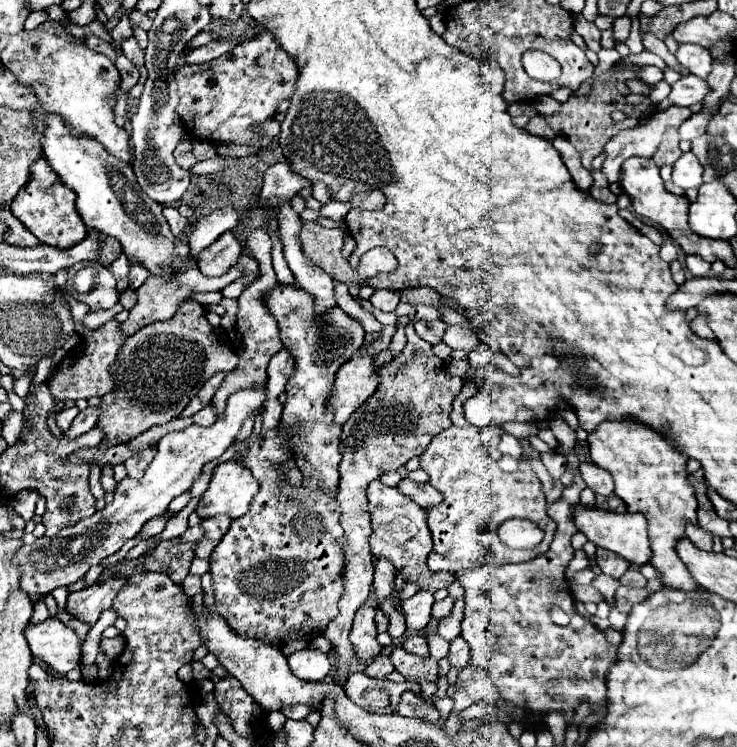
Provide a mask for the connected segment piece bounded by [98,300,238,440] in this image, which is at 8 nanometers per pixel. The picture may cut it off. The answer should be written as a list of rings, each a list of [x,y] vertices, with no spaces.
[[[184,300],[172,320],[154,322],[150,326],[144,326],[136,334],[132,334],[124,346],[118,352],[118,358],[112,366],[114,376],[114,390],[106,396],[102,396],[100,402],[100,420],[98,424],[104,428],[106,438],[122,438],[130,440],[138,436],[140,432],[156,426],[166,424],[170,418],[176,418],[182,414],[186,404],[198,394],[200,386],[216,372],[230,372],[238,366],[238,354],[226,344],[224,334],[220,328],[214,328],[206,320],[206,310],[196,300]]]

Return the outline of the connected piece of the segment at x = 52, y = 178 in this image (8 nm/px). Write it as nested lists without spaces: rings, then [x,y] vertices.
[[[40,158],[40,162],[36,162],[30,170],[30,180],[18,190],[16,198],[12,200],[10,210],[42,244],[48,244],[48,246],[54,246],[60,250],[68,250],[68,248],[80,244],[88,232],[88,228],[80,220],[80,214],[76,214],[74,200],[76,200],[76,196],[72,194],[72,190],[68,190],[60,182],[56,172],[52,172],[48,162],[44,158]]]

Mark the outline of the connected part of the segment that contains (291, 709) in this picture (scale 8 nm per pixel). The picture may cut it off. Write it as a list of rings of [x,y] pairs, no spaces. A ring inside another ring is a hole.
[[[296,704],[296,706],[280,706],[280,712],[286,716],[286,718],[292,718],[292,720],[304,720],[310,712],[312,712],[312,706],[308,704]]]

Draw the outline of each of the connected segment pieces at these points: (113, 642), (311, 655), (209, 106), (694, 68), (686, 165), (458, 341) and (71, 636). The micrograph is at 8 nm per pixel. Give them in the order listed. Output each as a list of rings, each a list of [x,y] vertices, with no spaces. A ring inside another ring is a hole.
[[[122,636],[115,638],[101,638],[100,648],[110,660],[115,660],[122,654],[125,648],[125,641]]]
[[[312,648],[292,652],[290,656],[286,656],[286,660],[294,676],[312,680],[312,682],[320,682],[332,668],[328,654],[320,650],[312,650]]]
[[[264,32],[254,40],[238,44],[232,58],[216,58],[210,64],[186,64],[176,70],[178,92],[182,106],[176,114],[186,126],[190,140],[206,140],[212,144],[256,144],[262,140],[256,124],[262,124],[276,116],[276,108],[282,100],[292,98],[298,82],[296,60],[276,42],[274,34]]]
[[[680,44],[678,52],[676,52],[678,62],[690,70],[690,74],[698,76],[698,78],[708,78],[710,70],[712,70],[712,58],[710,52],[702,46],[696,44]]]
[[[692,152],[682,154],[676,164],[674,164],[674,172],[672,172],[672,182],[684,190],[688,188],[698,188],[702,184],[702,164],[698,162],[698,158]]]
[[[448,326],[446,332],[444,332],[444,342],[456,350],[456,348],[462,348],[462,350],[474,350],[476,344],[478,344],[478,338],[476,334],[466,328],[466,326]]]
[[[48,618],[38,626],[28,626],[24,632],[32,654],[52,666],[58,674],[66,674],[80,666],[82,640],[60,620]]]

